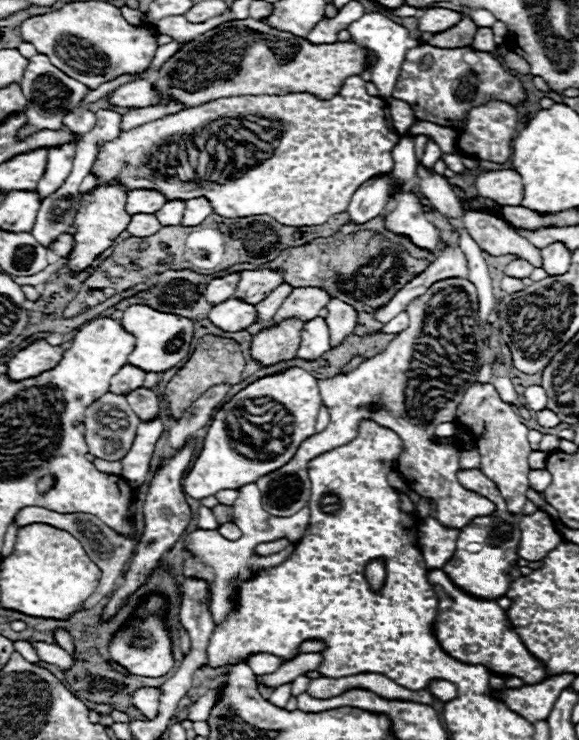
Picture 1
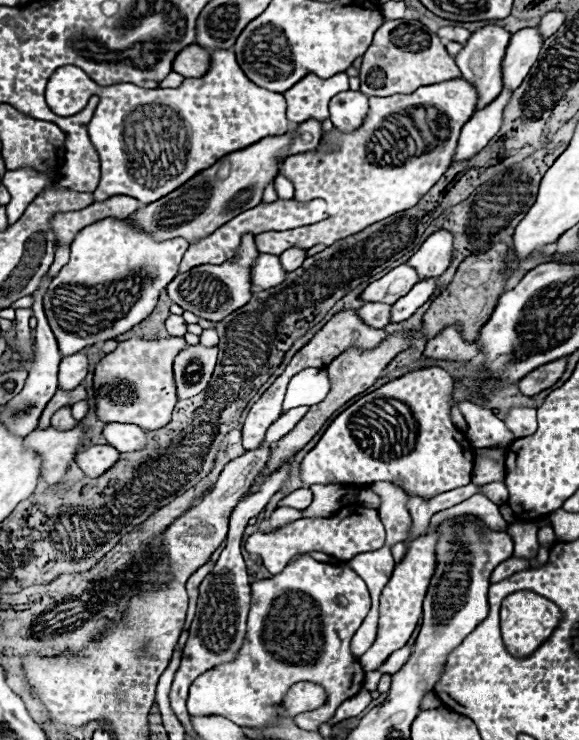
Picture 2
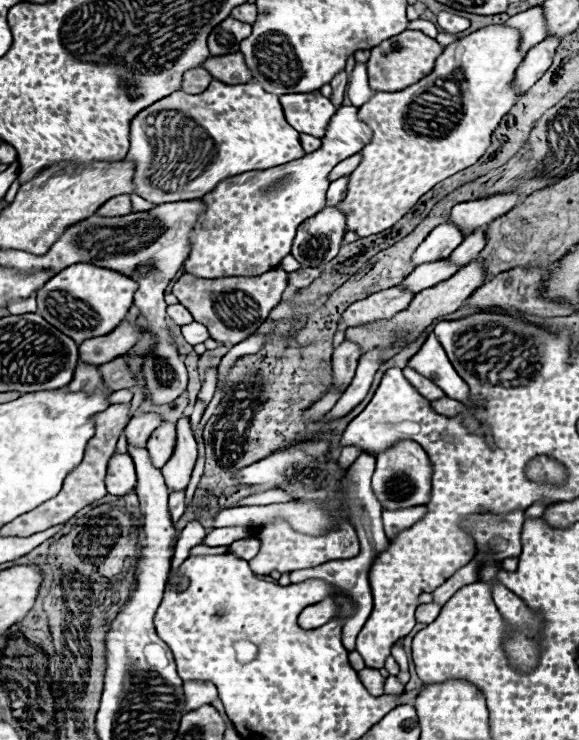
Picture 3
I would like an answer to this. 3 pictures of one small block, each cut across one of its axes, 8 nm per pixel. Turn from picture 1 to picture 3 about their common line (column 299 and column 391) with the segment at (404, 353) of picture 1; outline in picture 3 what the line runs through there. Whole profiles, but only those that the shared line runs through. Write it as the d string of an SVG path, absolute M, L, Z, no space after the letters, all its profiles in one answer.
M402 440L378 456L376 472L372 476L372 490L384 510L422 506L430 500L432 472L432 462L422 446L416 446L412 440Z

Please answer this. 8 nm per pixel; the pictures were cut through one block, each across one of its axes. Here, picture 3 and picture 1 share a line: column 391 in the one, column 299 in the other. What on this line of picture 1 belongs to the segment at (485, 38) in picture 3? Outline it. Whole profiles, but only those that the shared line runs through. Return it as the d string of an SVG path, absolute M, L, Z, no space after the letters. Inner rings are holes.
M350 76L350 80L346 80L346 84L342 86L340 94L336 94L330 100L320 100L308 92L292 92L284 96L262 94L262 96L218 98L218 100L212 100L194 108L186 108L174 116L164 116L162 120L142 124L138 128L122 132L116 140L104 142L100 146L98 158L92 164L96 186L120 184L124 186L126 192L142 190L142 188L158 190L164 194L168 202L204 196L212 204L212 210L222 218L242 218L242 216L248 218L248 216L268 214L284 226L302 228L302 226L324 224L328 218L348 208L352 194L366 180L386 174L394 168L392 150L398 144L398 134L392 126L390 108L382 98L370 96L364 84L366 82L360 76ZM248 120L260 122L258 126L262 128L262 132L266 132L266 140L248 140L248 130L250 130ZM198 128L204 134L204 142L200 144L202 158L196 158L196 152L200 152L200 148L196 146L186 146L186 150L194 154L194 158L192 156L184 160L172 158L170 144L176 144L178 138L196 134Z

